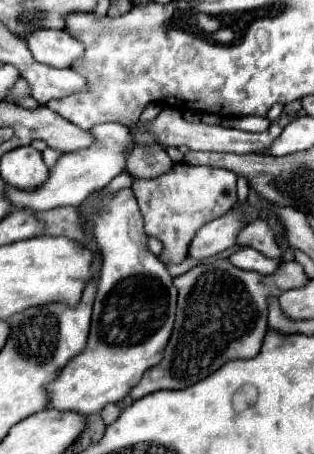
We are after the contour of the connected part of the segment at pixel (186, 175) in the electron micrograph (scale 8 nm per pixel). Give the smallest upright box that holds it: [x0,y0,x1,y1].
[131,164,237,264]

